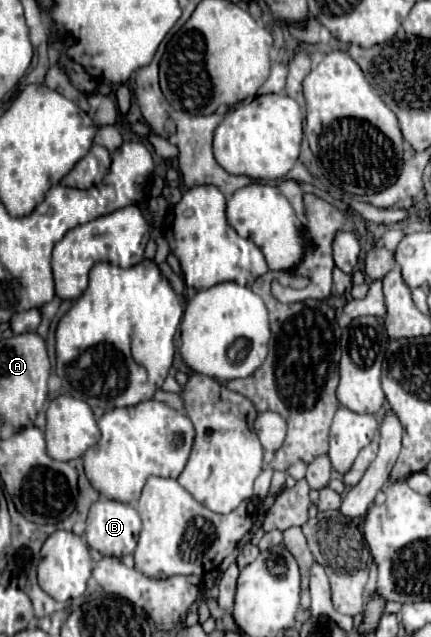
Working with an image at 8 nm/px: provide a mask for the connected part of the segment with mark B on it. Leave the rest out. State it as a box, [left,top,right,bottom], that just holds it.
[86,497,142,557]

